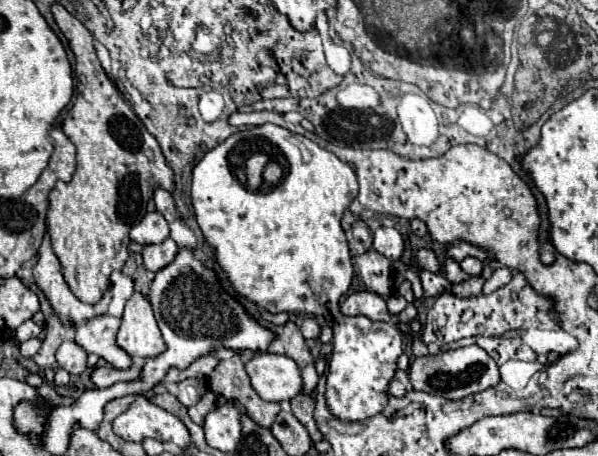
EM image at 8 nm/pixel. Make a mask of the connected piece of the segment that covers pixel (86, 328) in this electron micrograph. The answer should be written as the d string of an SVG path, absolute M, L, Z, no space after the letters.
M111 315L89 319L77 327L75 343L81 345L87 353L95 353L103 357L115 369L129 369L129 365L133 365L133 357L129 357L129 353L125 353L115 343L119 325L121 321Z

